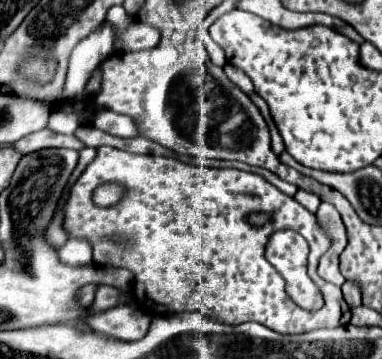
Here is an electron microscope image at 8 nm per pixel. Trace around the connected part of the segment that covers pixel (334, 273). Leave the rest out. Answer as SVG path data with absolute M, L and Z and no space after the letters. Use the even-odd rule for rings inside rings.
M325 253L321 259L319 259L319 267L317 267L317 271L319 271L319 277L321 279L325 279L325 281L329 281L329 283L333 283L333 285L337 285L337 287L341 287L343 283L345 283L345 277L339 273L339 255L341 253Z

